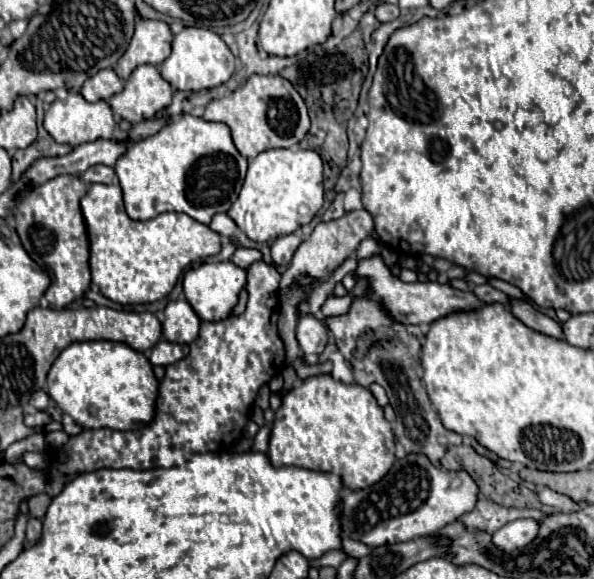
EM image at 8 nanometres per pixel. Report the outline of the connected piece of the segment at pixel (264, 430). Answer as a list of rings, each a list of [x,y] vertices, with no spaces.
[[[267,425],[261,427],[253,440],[255,450],[266,453],[270,438],[270,428]]]

